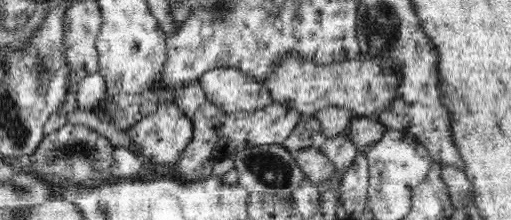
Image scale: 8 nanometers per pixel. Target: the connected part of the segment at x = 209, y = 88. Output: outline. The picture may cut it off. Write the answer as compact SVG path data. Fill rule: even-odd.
M237 69L209 70L202 74L197 84L201 85L207 103L213 103L228 113L251 112L273 102L265 85Z

